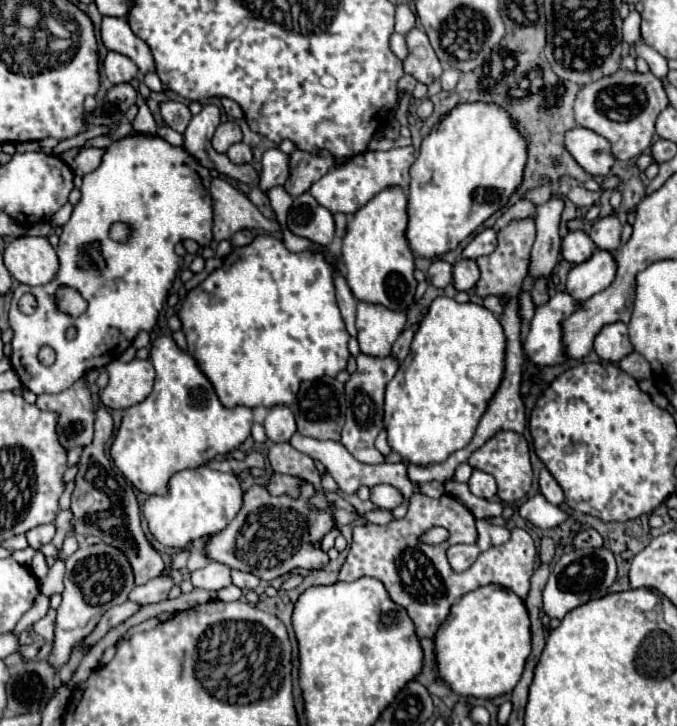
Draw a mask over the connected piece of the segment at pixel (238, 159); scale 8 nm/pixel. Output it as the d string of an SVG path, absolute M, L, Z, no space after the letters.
M243 142L233 144L233 146L227 150L227 156L229 156L229 160L231 160L233 164L247 164L247 162L251 162L251 158L253 158L251 148L249 148L247 144L243 144Z

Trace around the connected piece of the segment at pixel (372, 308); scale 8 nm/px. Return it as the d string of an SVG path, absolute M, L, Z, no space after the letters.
M359 302L357 304L357 340L363 354L385 358L391 354L391 346L403 332L407 312L391 312L381 304Z

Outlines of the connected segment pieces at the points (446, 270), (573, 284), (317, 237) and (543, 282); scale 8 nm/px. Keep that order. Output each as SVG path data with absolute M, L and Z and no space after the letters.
M435 260L431 264L427 276L429 276L429 280L431 280L431 284L435 288L445 288L453 278L453 266L449 262L445 262L445 260Z
M597 250L587 262L571 268L565 290L577 302L585 302L587 298L605 290L613 282L615 270L617 270L617 264L613 256L605 250Z
M309 192L297 196L289 208L287 226L295 236L329 246L335 236L333 214L323 208Z
M537 278L533 288L531 288L531 298L535 306L543 306L549 300L549 292L547 292L547 278Z

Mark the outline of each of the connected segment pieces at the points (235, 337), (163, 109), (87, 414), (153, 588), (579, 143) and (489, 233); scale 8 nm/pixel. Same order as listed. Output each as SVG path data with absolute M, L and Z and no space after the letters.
M257 236L251 244L247 244L243 248L235 248L223 260L221 268L217 268L213 274L209 274L205 282L201 282L197 288L193 288L185 296L185 300L181 304L181 310L179 310L179 318L181 318L181 324L183 324L183 332L187 336L187 350L197 358L199 368L211 380L213 388L217 390L219 400L229 408L233 408L237 404L243 404L243 406L249 406L249 408L255 408L255 406L271 408L271 406L277 406L277 404L291 404L297 396L297 390L299 390L301 382L315 380L319 376L335 376L339 370L345 370L345 366L347 366L349 334L345 330L345 324L343 324L343 318L341 318L341 312L339 312L339 306L337 306L337 300L335 300L333 268L317 252L309 252L309 250L299 252L299 254L289 252L285 248L283 240L279 240L275 236Z
M165 100L159 104L159 112L161 118L165 120L165 124L173 130L177 130L179 134L185 132L187 124L191 122L191 112L183 102L175 102L175 100Z
M85 378L77 380L71 388L59 394L39 394L35 402L41 410L53 410L59 414L59 440L71 450L75 446L89 446L93 440L95 410Z
M157 576L153 580L149 580L147 584L143 586L135 586L129 594L129 598L141 606L145 604L155 604L155 602L161 602L161 600L167 600L167 594L169 590L175 586L173 578L171 576Z
M577 126L565 134L565 144L585 172L591 176L609 174L615 158L611 154L611 144L603 136Z
M485 228L467 244L463 256L469 260L477 260L479 256L491 254L495 250L495 244L497 244L497 232L493 228Z

